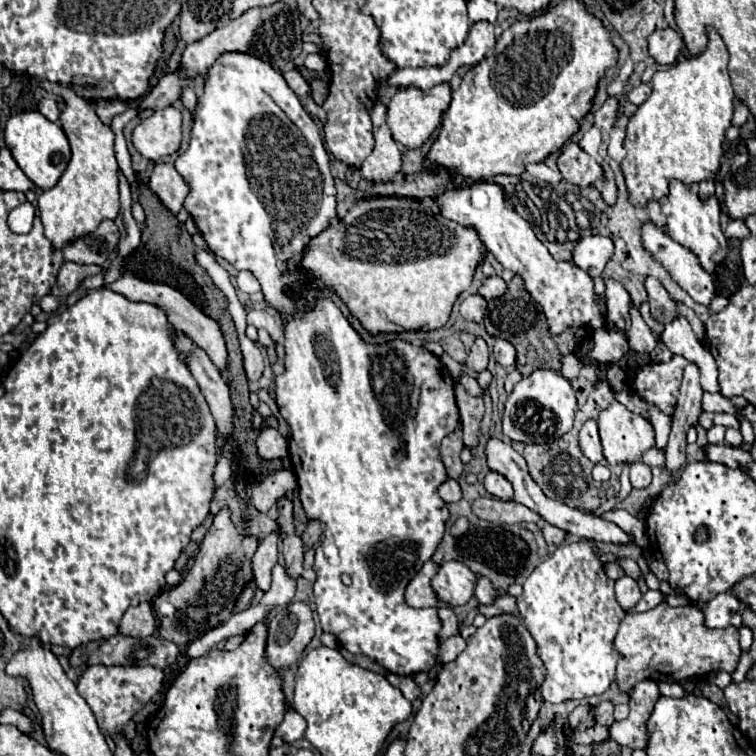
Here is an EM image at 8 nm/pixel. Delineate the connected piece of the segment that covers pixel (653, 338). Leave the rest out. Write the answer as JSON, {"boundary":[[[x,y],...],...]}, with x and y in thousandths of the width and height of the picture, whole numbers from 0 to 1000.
{"boundary":[[[833,398],[833,422],[836,422],[836,430],[833,430],[833,438],[831,438],[833,462],[844,464],[844,467],[860,467],[870,454],[870,440],[865,440],[852,427],[847,411],[839,406],[836,398]]]}

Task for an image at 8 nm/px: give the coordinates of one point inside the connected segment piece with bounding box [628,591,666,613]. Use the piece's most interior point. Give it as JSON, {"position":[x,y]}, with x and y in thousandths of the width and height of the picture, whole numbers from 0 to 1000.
{"position":[860,792]}

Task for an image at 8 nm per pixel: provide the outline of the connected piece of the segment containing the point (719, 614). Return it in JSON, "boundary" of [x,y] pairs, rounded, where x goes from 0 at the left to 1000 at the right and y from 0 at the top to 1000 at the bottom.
{"boundary":[[[952,784],[942,795],[934,798],[931,813],[934,813],[934,827],[937,829],[979,829],[981,827],[981,798],[976,790],[966,784]]]}

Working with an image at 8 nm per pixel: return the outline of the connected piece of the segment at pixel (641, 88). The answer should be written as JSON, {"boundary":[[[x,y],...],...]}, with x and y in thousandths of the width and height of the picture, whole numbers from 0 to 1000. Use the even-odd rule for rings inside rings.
{"boundary":[[[847,110],[844,115],[839,115],[839,118],[833,120],[831,134],[833,134],[833,136],[839,136],[839,139],[849,139],[849,136],[860,128],[860,120],[862,120],[862,115],[860,115],[860,112]]]}

